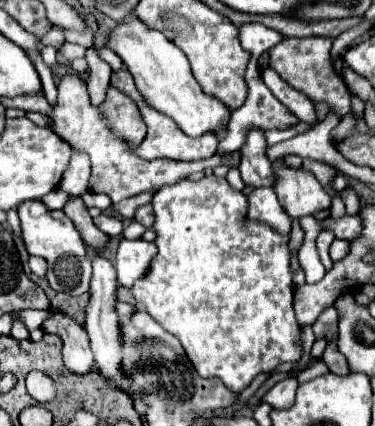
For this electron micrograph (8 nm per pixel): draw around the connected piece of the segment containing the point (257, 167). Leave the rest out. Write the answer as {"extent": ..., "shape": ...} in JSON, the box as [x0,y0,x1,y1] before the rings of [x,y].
{"extent":[239,129,273,187],"shape":[[[251,129],[247,133],[245,145],[239,149],[241,163],[239,171],[247,185],[253,187],[271,187],[273,185],[273,171],[271,161],[265,155],[267,141],[263,129]]]}

